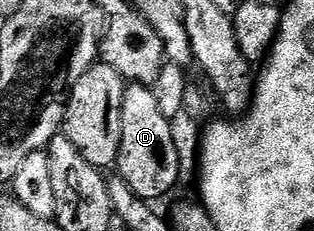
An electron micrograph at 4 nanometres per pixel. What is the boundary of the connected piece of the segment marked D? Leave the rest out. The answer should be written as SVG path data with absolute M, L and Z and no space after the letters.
M130 82L123 97L123 129L115 164L116 174L139 198L146 201L161 199L177 183L181 175L181 155L177 152L174 124L159 109L152 86Z

